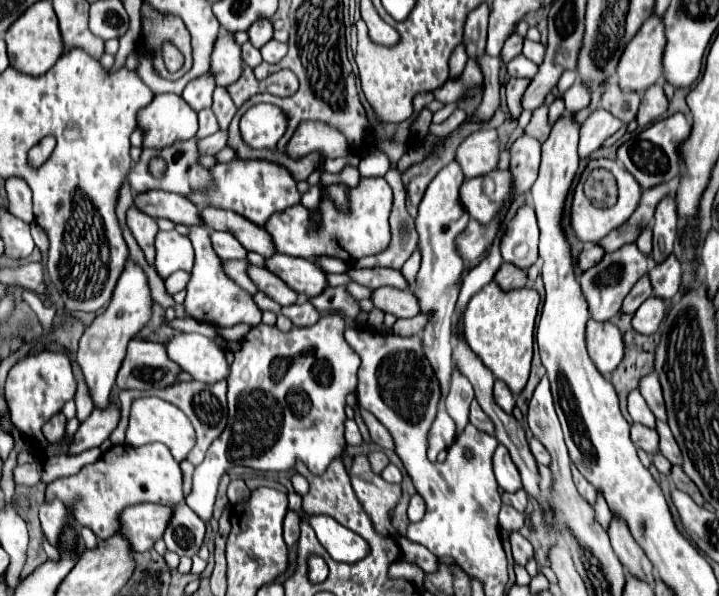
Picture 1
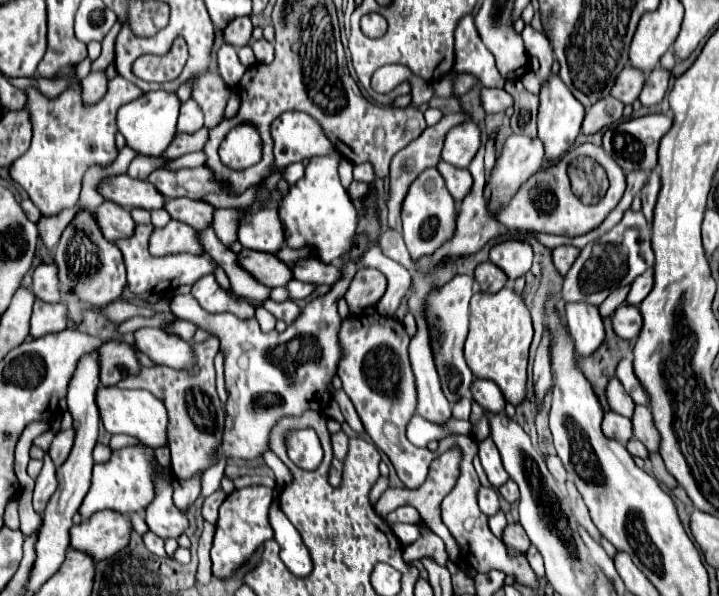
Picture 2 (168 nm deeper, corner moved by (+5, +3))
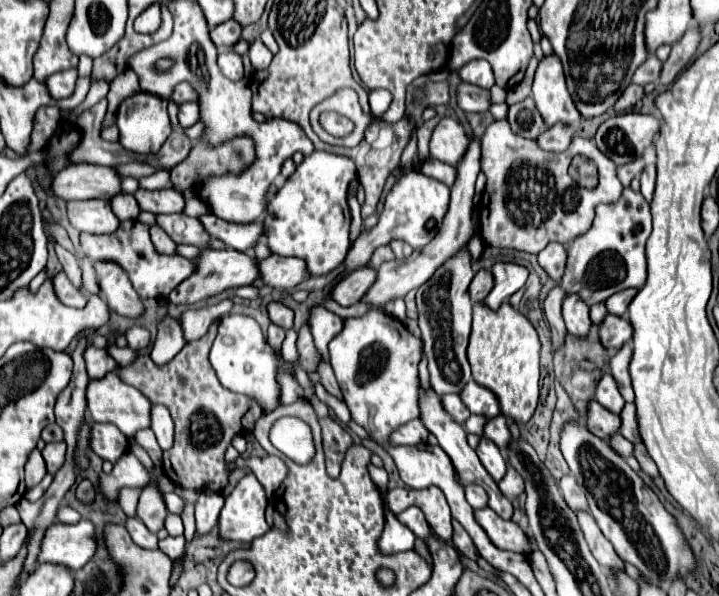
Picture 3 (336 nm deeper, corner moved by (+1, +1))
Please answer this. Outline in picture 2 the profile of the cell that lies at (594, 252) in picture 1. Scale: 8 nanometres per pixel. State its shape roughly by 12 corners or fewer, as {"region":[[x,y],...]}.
{"region":[[576,246],[552,250],[554,264],[562,276],[572,268],[580,250]]}

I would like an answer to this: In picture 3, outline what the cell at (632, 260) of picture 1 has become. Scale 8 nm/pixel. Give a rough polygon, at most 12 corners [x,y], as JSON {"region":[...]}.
{"region":[[624,188],[568,244],[562,288],[592,306],[642,288],[650,204]]}

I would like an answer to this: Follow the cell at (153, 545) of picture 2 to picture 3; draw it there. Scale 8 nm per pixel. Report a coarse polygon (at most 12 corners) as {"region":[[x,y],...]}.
{"region":[[138,518],[126,530],[142,548],[158,548],[158,538]]}

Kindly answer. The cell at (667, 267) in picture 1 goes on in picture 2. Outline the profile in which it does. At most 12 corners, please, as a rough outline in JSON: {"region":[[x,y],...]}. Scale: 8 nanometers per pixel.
{"region":[[654,268],[632,282],[626,304],[638,306],[652,292]]}

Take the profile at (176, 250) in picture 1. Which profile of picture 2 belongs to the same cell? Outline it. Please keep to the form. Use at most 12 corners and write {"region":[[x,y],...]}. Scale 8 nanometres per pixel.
{"region":[[152,224],[118,240],[132,294],[166,294],[212,274],[212,256],[152,256]]}

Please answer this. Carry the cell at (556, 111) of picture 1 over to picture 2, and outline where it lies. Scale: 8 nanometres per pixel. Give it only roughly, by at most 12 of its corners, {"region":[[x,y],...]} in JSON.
{"region":[[532,26],[522,32],[528,54],[540,60],[538,78],[552,76],[552,48]]}

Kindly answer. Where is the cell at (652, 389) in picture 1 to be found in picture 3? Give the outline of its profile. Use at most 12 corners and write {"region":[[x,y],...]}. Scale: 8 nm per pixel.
{"region":[[632,342],[610,360],[610,372],[626,402],[634,402],[628,364]]}

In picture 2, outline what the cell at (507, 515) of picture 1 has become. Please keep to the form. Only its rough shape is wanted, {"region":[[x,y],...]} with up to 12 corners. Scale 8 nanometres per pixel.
{"region":[[480,488],[478,504],[486,516],[500,510],[498,492]]}

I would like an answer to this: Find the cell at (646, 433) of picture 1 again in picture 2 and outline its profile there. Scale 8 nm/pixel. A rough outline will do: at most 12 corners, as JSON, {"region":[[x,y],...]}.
{"region":[[606,412],[602,432],[626,444],[632,422],[616,412]]}

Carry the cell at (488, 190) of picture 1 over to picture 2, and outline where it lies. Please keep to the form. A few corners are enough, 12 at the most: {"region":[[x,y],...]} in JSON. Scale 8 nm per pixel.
{"region":[[446,162],[438,164],[456,202],[472,190],[472,174]]}

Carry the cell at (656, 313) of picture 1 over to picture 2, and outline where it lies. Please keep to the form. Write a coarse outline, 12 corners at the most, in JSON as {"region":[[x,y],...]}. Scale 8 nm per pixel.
{"region":[[622,304],[614,316],[614,332],[624,340],[640,334],[638,306]]}

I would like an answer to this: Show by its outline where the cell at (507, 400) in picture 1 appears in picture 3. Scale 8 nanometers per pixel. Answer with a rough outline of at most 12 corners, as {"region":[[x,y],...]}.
{"region":[[470,380],[460,398],[472,414],[500,414],[496,396]]}

